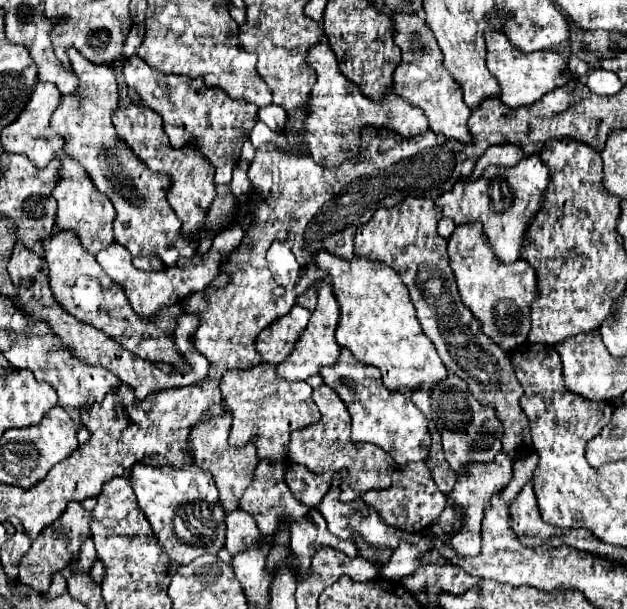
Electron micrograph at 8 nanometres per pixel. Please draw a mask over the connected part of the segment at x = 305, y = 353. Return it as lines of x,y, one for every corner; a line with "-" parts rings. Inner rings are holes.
318,281
318,283
314,283
314,289
318,293
316,311
312,313
310,323
308,323
304,335
296,343
294,353
282,365
278,365
278,373
286,381
306,381
308,377
318,375
322,367
334,365
338,361
338,355
340,355
340,345
336,343
336,337
334,337
338,321
340,321
340,305
338,305
338,301
334,297
334,291
332,291
330,283

